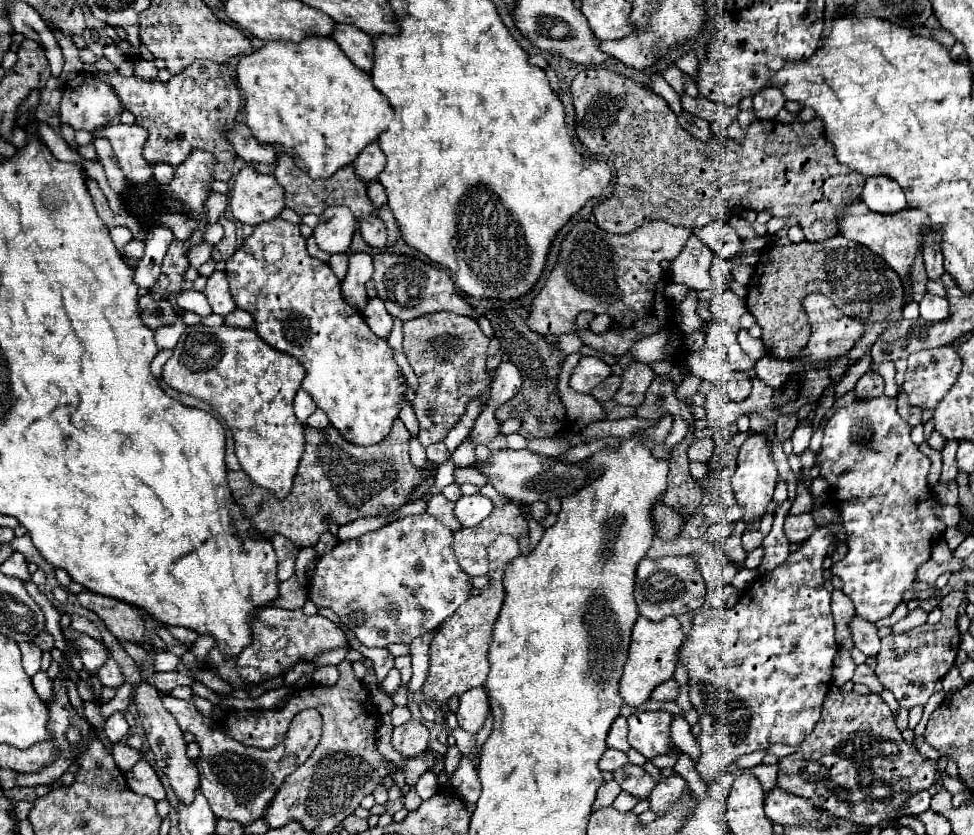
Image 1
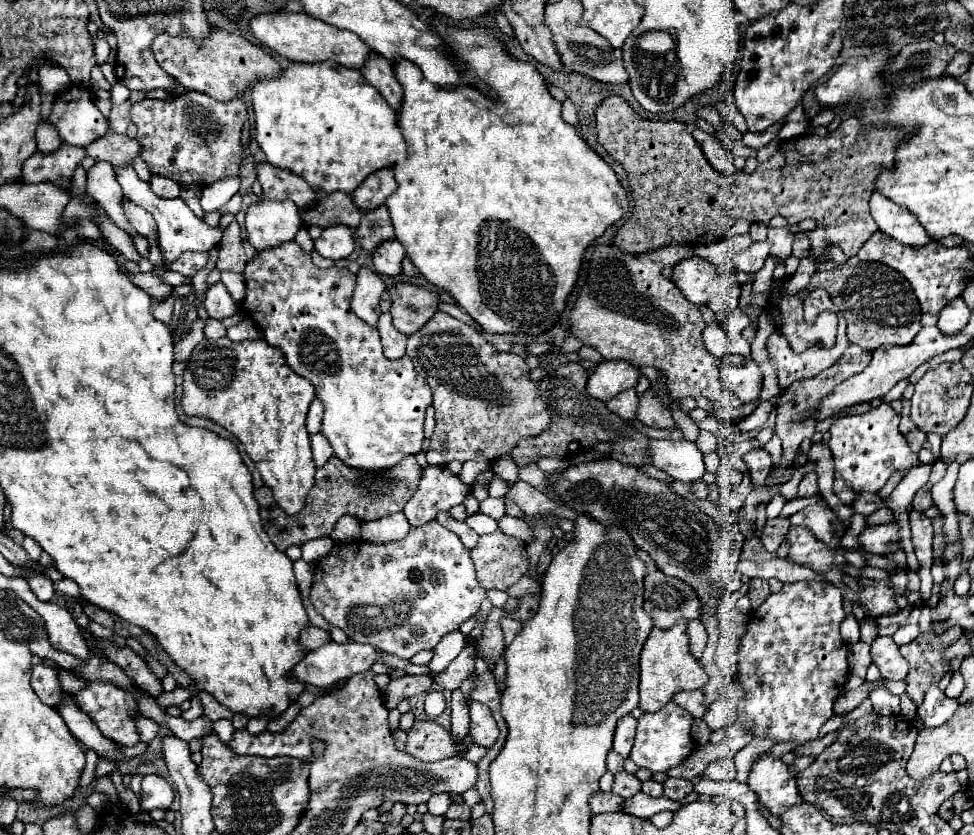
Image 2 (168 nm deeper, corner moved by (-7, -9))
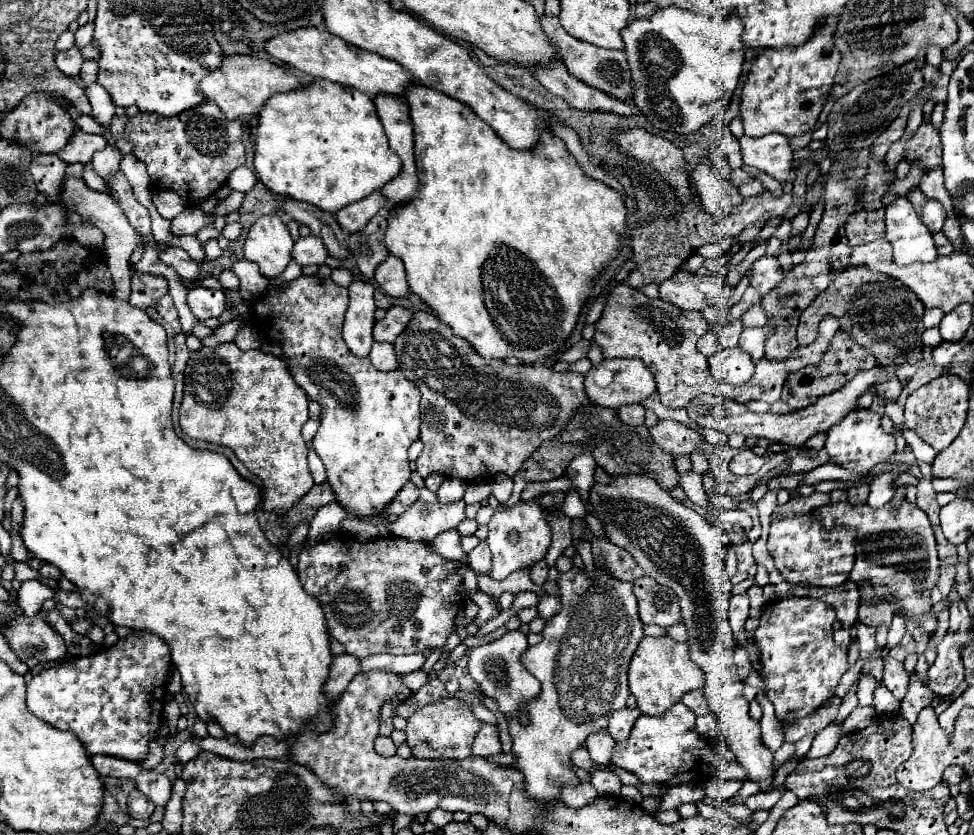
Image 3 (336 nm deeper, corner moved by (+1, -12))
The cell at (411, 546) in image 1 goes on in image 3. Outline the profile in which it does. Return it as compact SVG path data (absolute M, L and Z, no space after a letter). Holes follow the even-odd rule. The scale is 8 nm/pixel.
M334 535L330 541L318 541L304 547L298 555L298 577L308 593L312 593L324 609L330 635L346 647L346 653L364 659L376 653L408 655L424 649L442 647L454 629L454 619L464 605L458 587L464 579L466 565L446 561L426 543L402 537L382 537L374 541L354 541L346 535Z

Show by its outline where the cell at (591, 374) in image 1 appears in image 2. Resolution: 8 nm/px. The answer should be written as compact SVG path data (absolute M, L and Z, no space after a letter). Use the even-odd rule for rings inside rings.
M624 360L600 362L588 378L586 390L596 400L610 400L618 392L624 392L638 382L638 368Z

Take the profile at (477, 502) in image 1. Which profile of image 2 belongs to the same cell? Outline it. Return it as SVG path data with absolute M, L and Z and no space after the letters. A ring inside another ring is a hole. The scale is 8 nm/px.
M482 512L470 514L470 516L466 518L466 524L468 524L472 530L476 530L478 534L490 534L490 532L494 532L494 530L498 528L498 522L496 522L492 516L486 516L486 514L482 514Z

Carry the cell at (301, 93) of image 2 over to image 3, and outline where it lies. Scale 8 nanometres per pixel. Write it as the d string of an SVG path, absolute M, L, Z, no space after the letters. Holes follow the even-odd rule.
M326 79L300 87L292 93L276 93L258 115L254 167L264 187L280 197L310 203L326 213L338 213L342 207L356 203L392 181L402 167L400 157L388 147L388 137L376 115L374 101L352 87Z

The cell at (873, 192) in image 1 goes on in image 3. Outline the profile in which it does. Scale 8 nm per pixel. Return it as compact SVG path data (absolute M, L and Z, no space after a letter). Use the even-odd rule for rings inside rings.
M898 197L892 205L886 207L886 239L892 243L892 257L896 265L910 265L910 263L928 263L938 257L932 233L924 223L920 223L920 217L916 215L912 203L904 197Z

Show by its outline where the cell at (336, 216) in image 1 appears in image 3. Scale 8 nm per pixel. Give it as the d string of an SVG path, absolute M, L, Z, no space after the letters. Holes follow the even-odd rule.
M314 235L300 237L294 243L292 259L300 267L306 267L306 265L322 265L326 261L326 257L328 257L328 253L324 251L324 243L320 243L320 239L316 239Z

